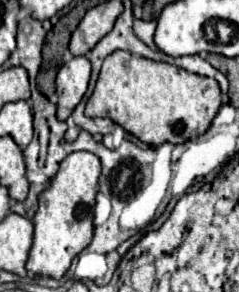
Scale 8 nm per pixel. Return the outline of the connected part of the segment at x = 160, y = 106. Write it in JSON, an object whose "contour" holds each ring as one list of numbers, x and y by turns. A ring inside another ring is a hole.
{"contour":[[116,50,104,60,84,114,90,118,110,118,142,142,158,146,164,142,182,144,204,134,220,106,222,96,216,80,190,74,172,64,154,62,124,50]]}

